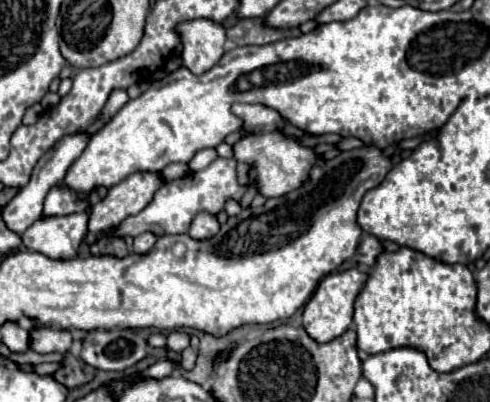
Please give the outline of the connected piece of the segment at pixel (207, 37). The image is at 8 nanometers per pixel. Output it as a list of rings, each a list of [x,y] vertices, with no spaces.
[[[188,21],[184,25],[180,25],[180,35],[182,35],[182,61],[184,67],[188,67],[192,73],[200,75],[206,73],[208,69],[212,69],[216,65],[216,61],[220,61],[220,57],[224,55],[224,27],[212,21]]]

